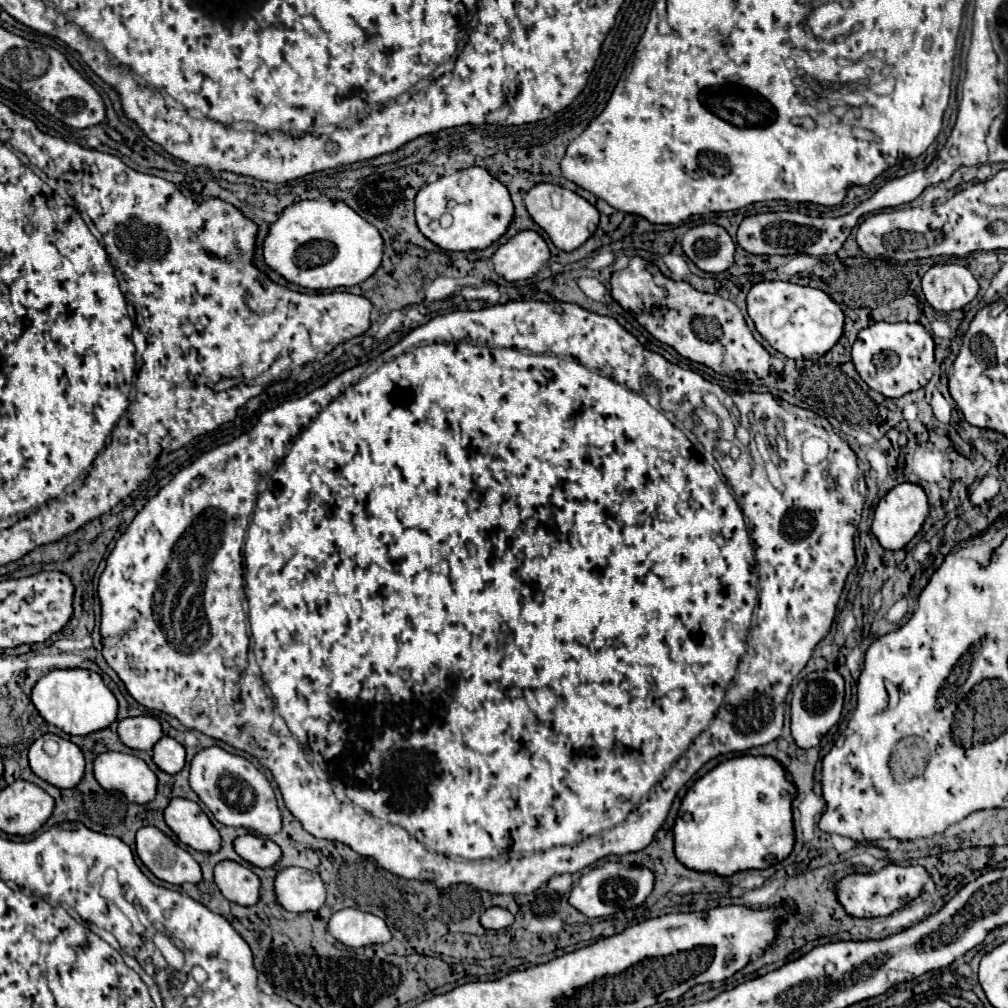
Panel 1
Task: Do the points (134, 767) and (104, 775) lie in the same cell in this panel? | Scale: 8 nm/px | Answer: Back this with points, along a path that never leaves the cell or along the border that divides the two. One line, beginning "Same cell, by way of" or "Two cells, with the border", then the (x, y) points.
Same cell, by way of (119, 772)

